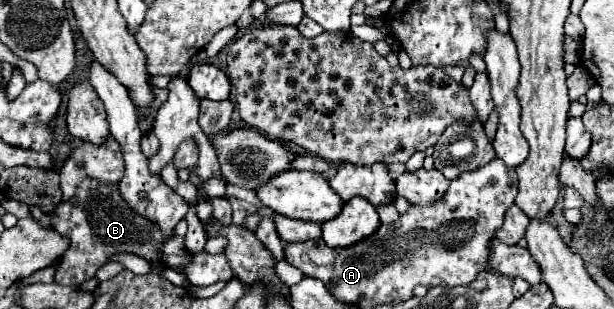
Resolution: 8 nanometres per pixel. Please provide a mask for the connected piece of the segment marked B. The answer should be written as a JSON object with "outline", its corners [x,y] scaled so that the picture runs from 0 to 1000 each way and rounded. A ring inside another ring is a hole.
{"outline":[[[158,579],[135,586],[119,650],[93,663],[93,676],[83,689],[83,728],[90,748],[112,773],[112,806],[96,838],[90,883],[90,916],[96,922],[125,922],[151,903],[155,877],[171,858],[184,819],[194,812],[220,819],[236,838],[256,838],[262,819],[269,851],[288,877],[295,877],[295,858],[308,838],[298,767],[285,761],[275,773],[275,786],[265,786],[259,741],[246,715],[223,702],[223,689],[204,663],[204,650],[194,638],[191,599],[171,599]]]}

